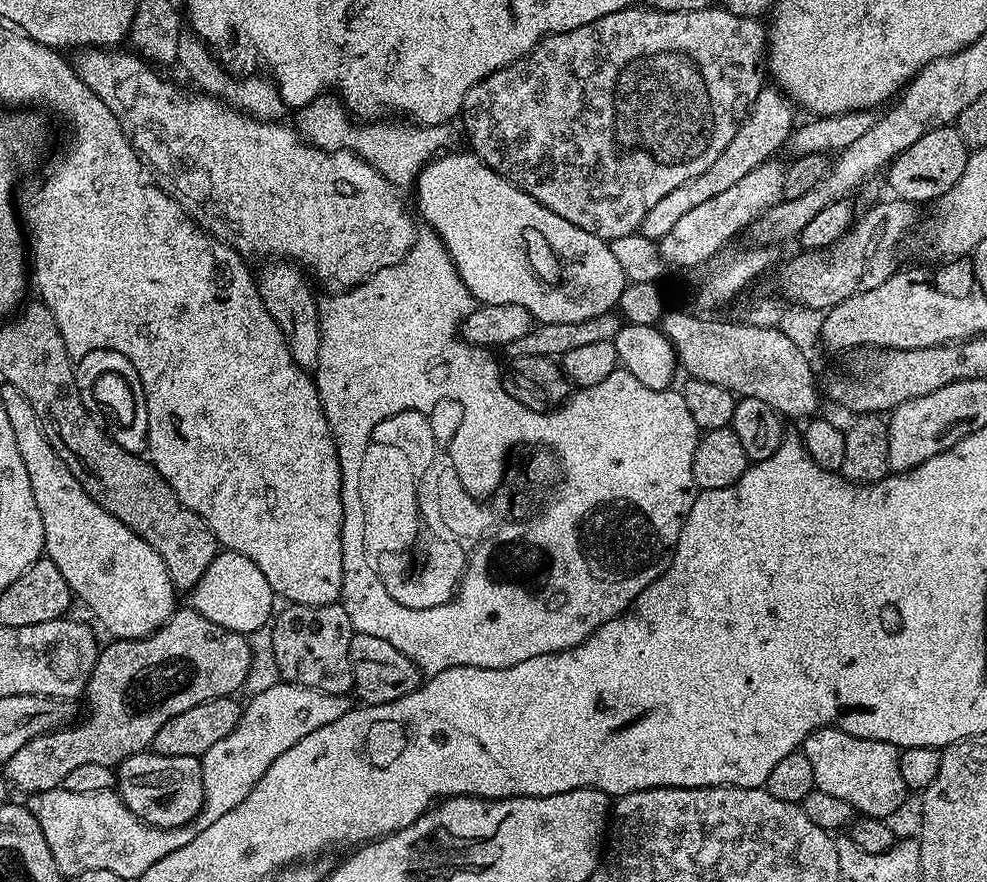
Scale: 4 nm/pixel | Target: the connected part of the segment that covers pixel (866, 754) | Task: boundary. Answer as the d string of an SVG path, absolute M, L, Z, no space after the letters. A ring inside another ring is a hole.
M820 728L804 739L802 751L810 758L816 788L834 794L834 798L842 798L842 802L849 804L859 815L892 818L903 806L906 789L902 770L898 770L901 749L890 742L858 738L840 728Z

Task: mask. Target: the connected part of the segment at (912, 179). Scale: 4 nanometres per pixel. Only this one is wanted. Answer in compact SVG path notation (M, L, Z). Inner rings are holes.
M955 127L939 128L922 134L922 138L914 142L914 146L902 150L902 154L898 154L887 167L888 184L892 187L891 195L908 200L915 206L922 206L927 200L939 200L942 194L946 194L956 185L958 178L962 178L962 170L966 170L969 155L970 149L962 142Z

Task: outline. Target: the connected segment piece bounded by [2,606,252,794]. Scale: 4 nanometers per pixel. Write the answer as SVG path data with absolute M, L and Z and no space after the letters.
M191 606L183 608L173 612L159 630L143 636L141 640L113 639L108 642L112 644L105 648L103 645L99 649L86 689L88 717L81 724L73 723L33 738L9 758L7 764L3 765L2 772L15 791L17 788L20 792L32 792L31 794L49 792L61 787L75 768L93 762L98 766L115 769L126 758L149 751L154 742L154 734L158 734L158 730L162 730L162 726L166 726L170 718L190 710L190 706L198 706L214 698L232 696L243 689L252 664L249 637L242 633L228 632L204 618Z

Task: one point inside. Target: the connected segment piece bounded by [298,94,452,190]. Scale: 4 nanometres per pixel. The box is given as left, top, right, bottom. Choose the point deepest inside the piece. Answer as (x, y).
(398, 151)

